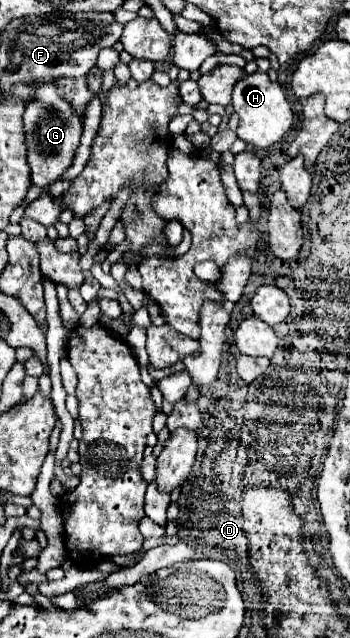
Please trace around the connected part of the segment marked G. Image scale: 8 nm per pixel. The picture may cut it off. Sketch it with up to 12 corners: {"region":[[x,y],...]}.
{"region":[[56,79],[38,83],[22,123],[32,183],[46,187],[72,165],[78,111]]}

